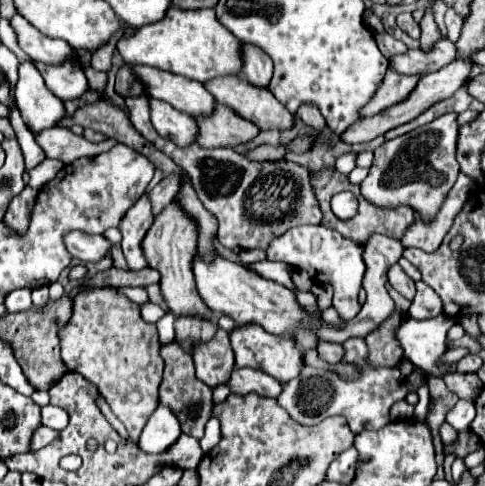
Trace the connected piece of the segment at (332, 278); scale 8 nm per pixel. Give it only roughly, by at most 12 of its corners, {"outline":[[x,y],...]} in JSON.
{"outline":[[297,226],[267,260],[305,268],[333,288],[343,320],[359,312],[363,244],[333,228]]}

